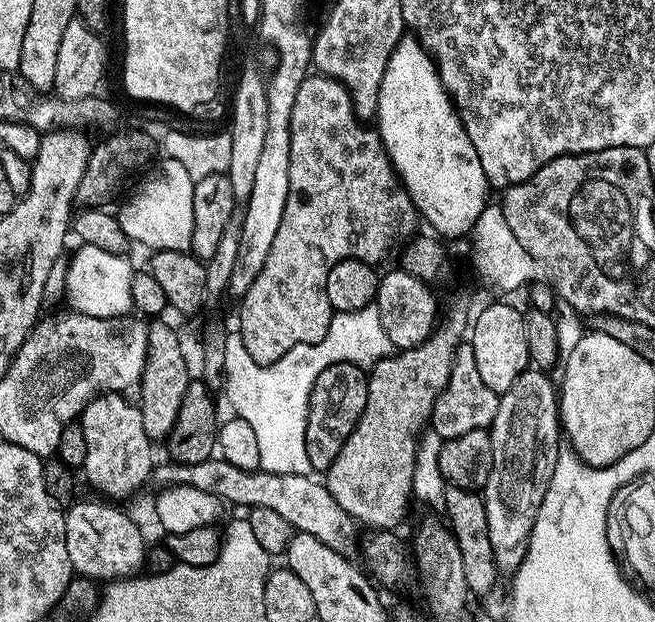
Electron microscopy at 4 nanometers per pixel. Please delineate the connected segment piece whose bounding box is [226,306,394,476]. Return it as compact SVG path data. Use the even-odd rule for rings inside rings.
M369 306L357 312L335 313L326 338L317 344L299 344L272 364L244 368L244 376L240 376L240 380L252 380L252 384L240 384L240 392L232 392L226 400L233 413L240 408L237 417L245 419L251 429L256 428L255 437L260 436L260 468L274 474L309 475L312 467L310 458L306 458L306 422L310 394L318 374L331 364L356 364L368 370L393 352L378 310Z

